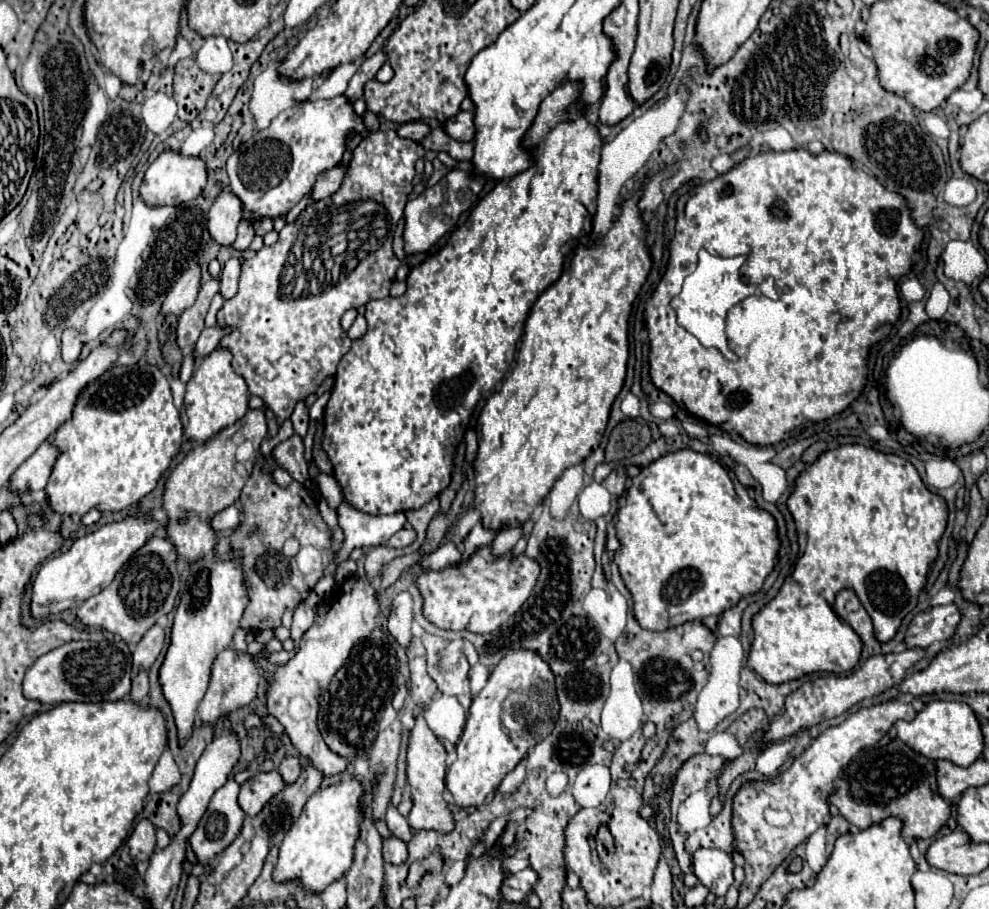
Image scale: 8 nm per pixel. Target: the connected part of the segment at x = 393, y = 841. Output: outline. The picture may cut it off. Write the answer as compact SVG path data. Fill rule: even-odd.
M390 836L390 838L384 838L382 840L382 856L386 862L392 862L392 864L400 864L406 860L406 844L396 838L396 836Z

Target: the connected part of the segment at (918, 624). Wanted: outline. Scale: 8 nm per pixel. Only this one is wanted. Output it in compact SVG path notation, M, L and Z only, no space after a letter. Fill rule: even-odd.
M954 604L928 608L912 618L906 628L904 642L908 648L928 648L934 642L948 640L960 622L960 612Z

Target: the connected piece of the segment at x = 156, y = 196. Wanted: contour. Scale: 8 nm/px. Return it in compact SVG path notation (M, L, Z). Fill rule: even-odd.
M162 152L146 170L144 182L140 186L140 198L148 206L178 206L182 202L194 200L206 186L206 164L196 156L182 156L178 152Z

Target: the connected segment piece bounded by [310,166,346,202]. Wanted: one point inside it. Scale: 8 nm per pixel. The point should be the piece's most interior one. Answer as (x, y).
(327, 183)

